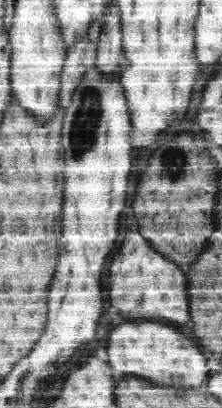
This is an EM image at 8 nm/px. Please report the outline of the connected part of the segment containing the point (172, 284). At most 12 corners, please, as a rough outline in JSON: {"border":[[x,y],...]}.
{"border":[[142,233],[111,262],[124,317],[190,321],[189,279]]}

